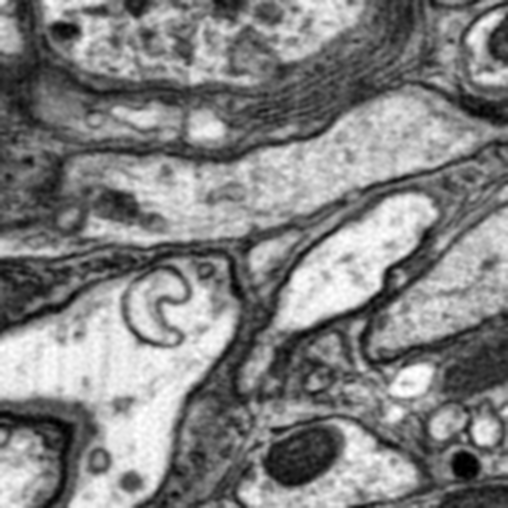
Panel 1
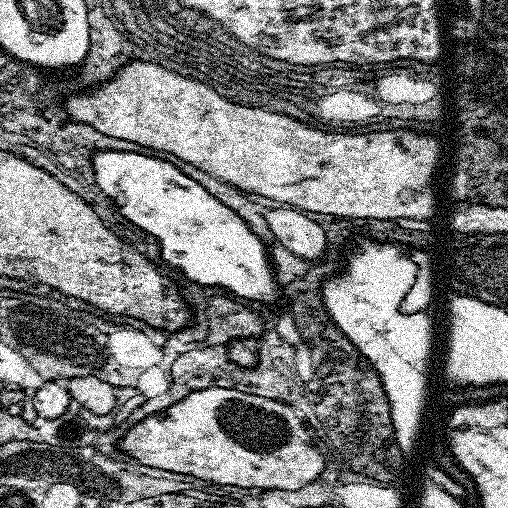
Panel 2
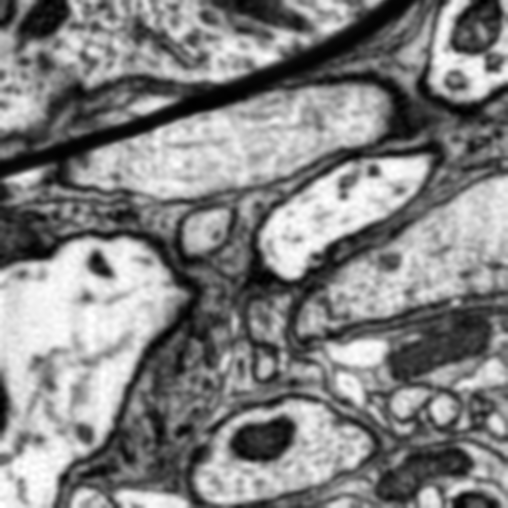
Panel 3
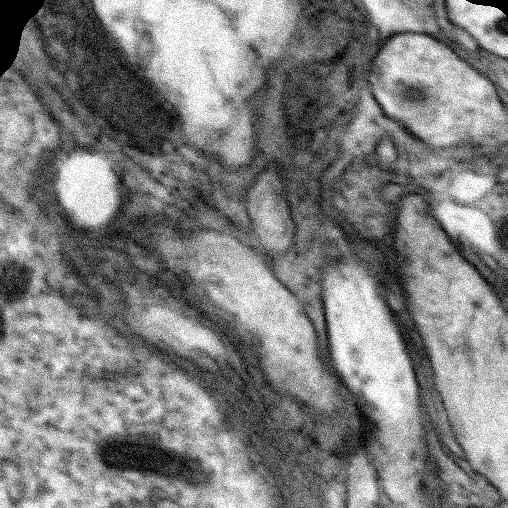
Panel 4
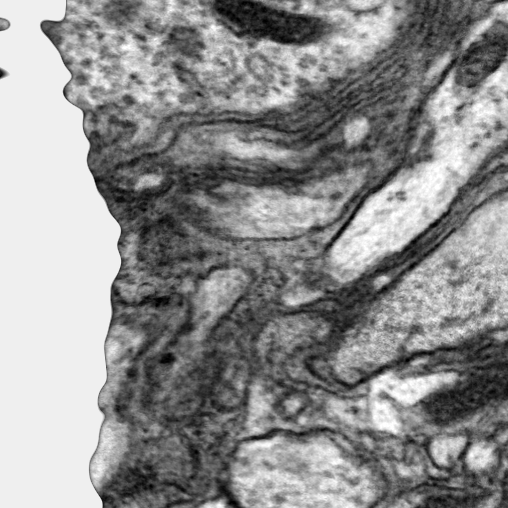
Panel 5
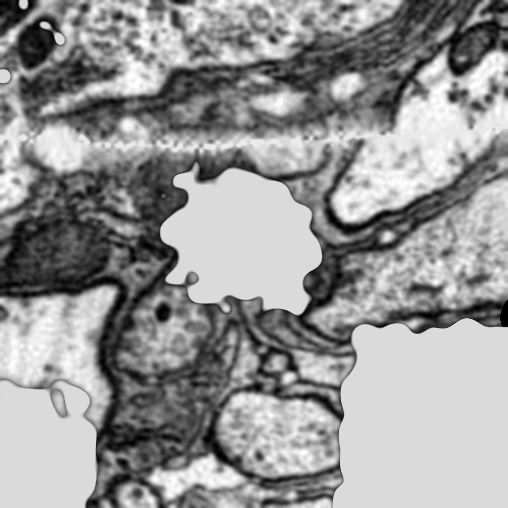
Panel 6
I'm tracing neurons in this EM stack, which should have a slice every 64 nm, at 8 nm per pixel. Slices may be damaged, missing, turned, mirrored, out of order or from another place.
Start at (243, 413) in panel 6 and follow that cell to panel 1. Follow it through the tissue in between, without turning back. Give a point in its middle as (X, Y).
(323, 467)

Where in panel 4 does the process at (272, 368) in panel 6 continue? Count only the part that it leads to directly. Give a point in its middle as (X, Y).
(385, 147)

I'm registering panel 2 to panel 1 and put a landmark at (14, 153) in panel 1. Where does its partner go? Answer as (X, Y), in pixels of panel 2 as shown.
(494, 123)

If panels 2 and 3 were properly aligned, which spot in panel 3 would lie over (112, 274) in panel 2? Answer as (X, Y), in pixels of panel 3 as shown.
(384, 281)

